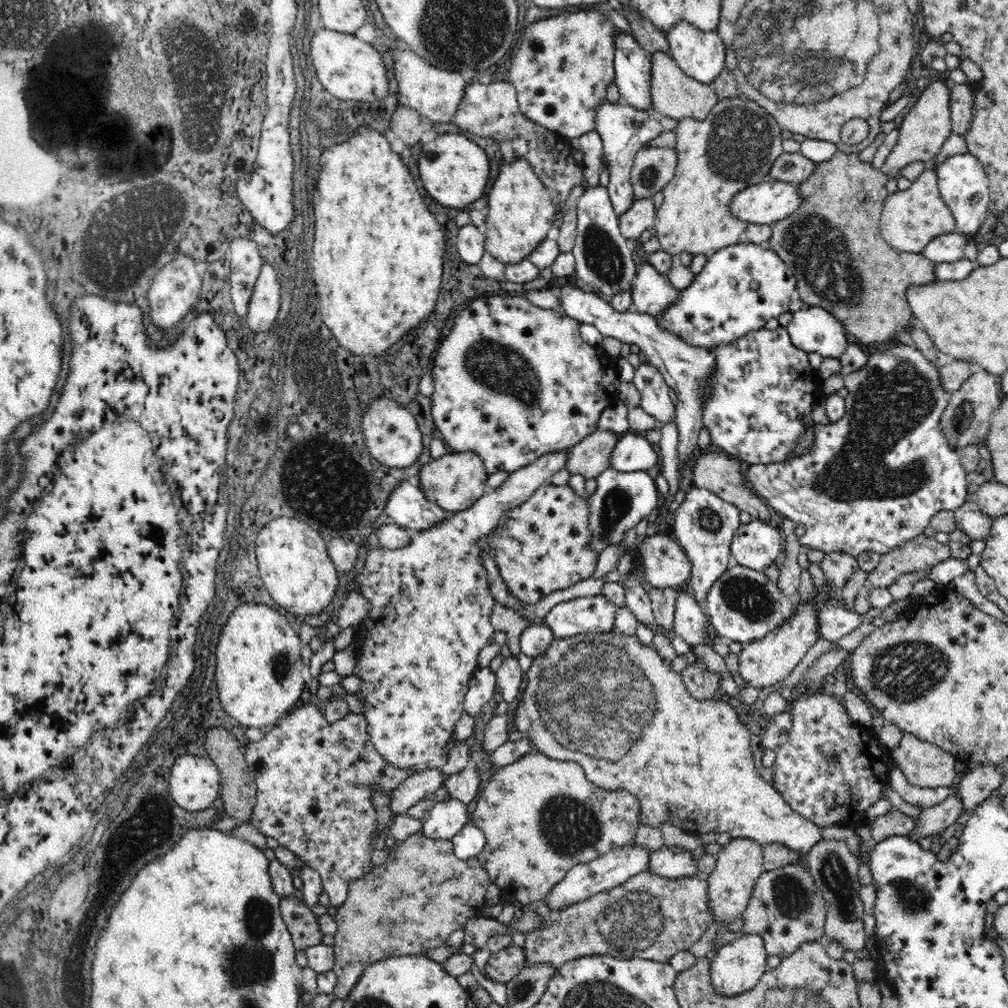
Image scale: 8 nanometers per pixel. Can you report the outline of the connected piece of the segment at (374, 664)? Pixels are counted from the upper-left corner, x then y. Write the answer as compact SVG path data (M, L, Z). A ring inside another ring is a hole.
M568 448L556 450L542 456L538 462L512 472L502 486L488 490L472 508L452 514L448 520L422 530L400 550L386 550L376 544L370 548L360 574L352 580L360 584L360 590L356 592L366 596L372 604L362 624L358 624L358 636L354 640L358 646L358 662L352 674L362 678L360 692L364 694L368 734L388 764L422 774L430 768L442 768L448 762L444 758L444 748L452 738L456 722L462 718L466 692L474 672L480 668L478 654L496 632L490 622L490 614L498 600L488 586L480 540L490 538L506 510L510 514L516 506L532 498L540 486L548 484L550 476L564 470L568 454Z

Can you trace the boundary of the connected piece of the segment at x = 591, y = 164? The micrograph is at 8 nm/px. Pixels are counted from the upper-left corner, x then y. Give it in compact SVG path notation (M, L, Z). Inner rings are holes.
M592 130L580 138L568 140L568 146L572 150L584 152L582 164L584 164L584 176L588 180L588 188L600 186L600 168L602 168L602 156L604 156L602 136L596 130Z

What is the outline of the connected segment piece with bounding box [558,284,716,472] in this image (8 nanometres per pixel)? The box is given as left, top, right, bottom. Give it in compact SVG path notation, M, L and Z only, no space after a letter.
M566 284L560 288L560 308L574 320L582 322L582 324L592 324L596 326L602 336L612 336L618 338L622 344L636 344L642 348L642 352L646 354L648 362L664 376L666 384L670 390L674 390L674 396L678 400L676 404L676 426L680 432L680 444L678 444L678 458L680 458L680 470L684 472L684 468L688 466L688 462L694 458L694 450L698 444L698 434L704 428L704 402L710 400L714 386L710 376L716 370L716 356L706 352L704 348L694 348L690 344L686 344L684 340L676 338L674 334L670 334L668 330L664 330L662 326L658 326L656 318L644 312L636 312L636 310L628 310L628 312L616 312L610 306L610 300L600 296L598 292L590 290L590 288L578 288L572 284Z

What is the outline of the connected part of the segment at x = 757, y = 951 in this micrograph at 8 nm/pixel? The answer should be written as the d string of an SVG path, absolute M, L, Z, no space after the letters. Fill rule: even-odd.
M754 934L742 936L740 940L734 940L732 944L726 944L724 948L720 948L718 954L712 954L712 958L710 958L712 986L714 986L716 994L720 994L720 998L734 998L738 994L752 990L760 982L760 978L768 972L766 958L768 958L768 954L764 948L764 940Z

